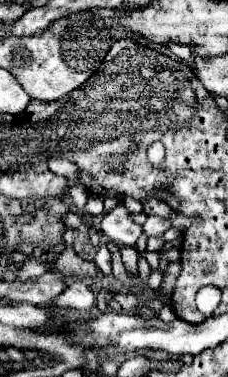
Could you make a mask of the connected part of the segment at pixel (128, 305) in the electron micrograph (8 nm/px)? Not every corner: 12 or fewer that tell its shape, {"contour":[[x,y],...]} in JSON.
{"contour":[[117,293],[123,311],[135,311],[141,299],[133,293]]}

